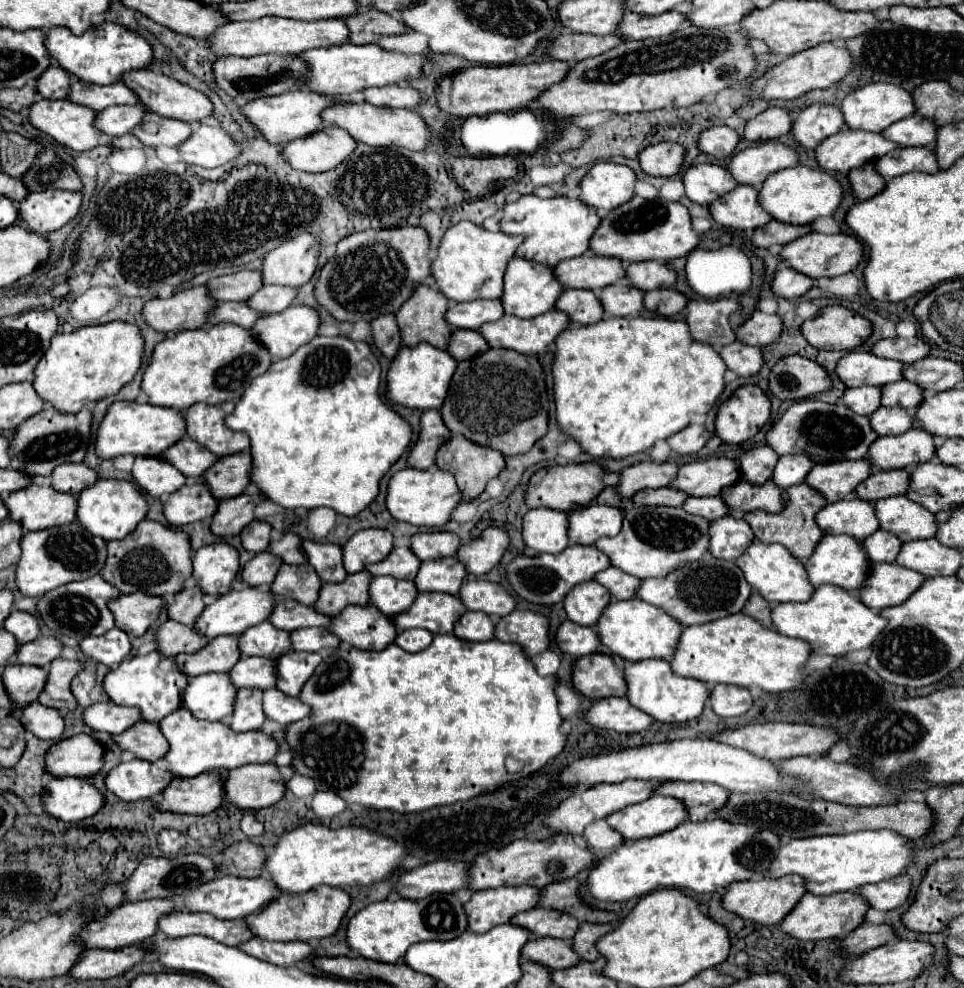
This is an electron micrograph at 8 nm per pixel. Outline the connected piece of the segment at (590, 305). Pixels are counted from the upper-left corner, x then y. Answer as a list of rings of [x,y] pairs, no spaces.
[[[569,288],[561,294],[557,300],[559,310],[569,314],[569,318],[577,324],[593,324],[603,318],[605,312],[601,312],[601,300],[597,300],[597,294],[591,290],[581,288]]]

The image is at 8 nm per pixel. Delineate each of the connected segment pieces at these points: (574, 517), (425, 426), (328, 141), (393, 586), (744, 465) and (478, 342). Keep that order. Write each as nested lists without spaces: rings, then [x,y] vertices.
[[[591,504],[569,514],[569,544],[595,544],[601,536],[617,536],[621,530],[621,510]]]
[[[425,410],[421,416],[421,434],[417,444],[409,454],[409,466],[419,470],[429,470],[435,466],[435,454],[451,438],[449,428],[445,428],[439,410]]]
[[[325,126],[313,136],[291,140],[283,146],[283,158],[301,172],[325,172],[341,164],[355,148],[355,140],[337,126]]]
[[[377,576],[371,582],[371,604],[385,616],[397,616],[405,612],[417,598],[417,586],[411,580],[397,580],[393,576]]]
[[[755,446],[749,452],[743,454],[739,460],[743,478],[751,484],[765,484],[773,476],[773,468],[777,464],[779,456],[773,452],[773,448],[767,446]]]
[[[453,330],[449,340],[449,352],[455,360],[471,360],[489,350],[487,340],[477,330]]]

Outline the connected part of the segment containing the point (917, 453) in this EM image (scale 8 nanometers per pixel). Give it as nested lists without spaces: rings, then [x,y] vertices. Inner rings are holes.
[[[911,428],[899,436],[877,438],[867,454],[875,470],[907,468],[919,462],[929,462],[933,456],[935,438],[921,428]]]

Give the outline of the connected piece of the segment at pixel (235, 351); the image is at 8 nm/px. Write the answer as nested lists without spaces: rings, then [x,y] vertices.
[[[221,322],[211,328],[185,330],[173,338],[161,340],[155,346],[153,360],[143,374],[141,390],[145,392],[149,404],[177,408],[179,412],[185,412],[197,402],[237,402],[245,388],[257,376],[267,372],[269,364],[269,350],[261,346],[251,330],[245,330],[233,322]]]

